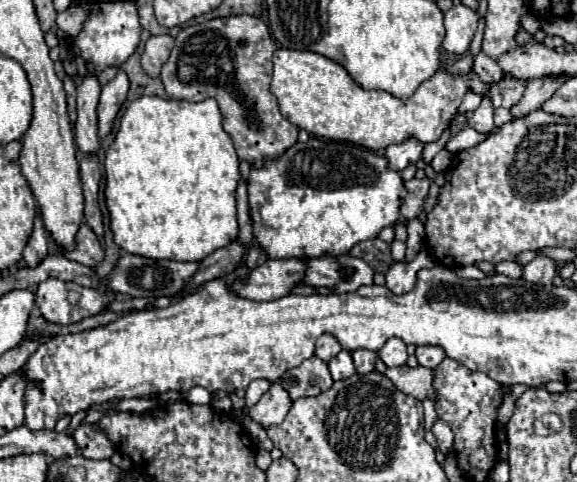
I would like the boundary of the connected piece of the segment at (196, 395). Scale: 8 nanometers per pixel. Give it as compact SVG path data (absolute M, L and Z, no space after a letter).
M195 386L186 393L182 394L189 403L198 405L209 404L211 401L211 394L203 387Z

